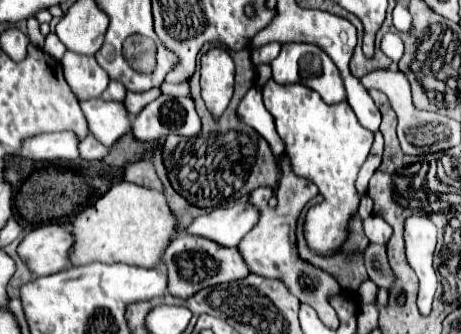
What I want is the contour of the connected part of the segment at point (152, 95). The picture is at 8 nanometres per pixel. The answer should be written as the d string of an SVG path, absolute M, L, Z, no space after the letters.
M154 87L154 89L150 89L150 91L140 91L140 93L128 91L128 95L126 95L126 99L124 99L124 105L126 105L126 109L130 111L130 115L136 117L136 115L138 115L150 101L154 101L158 95L162 95L160 87Z

